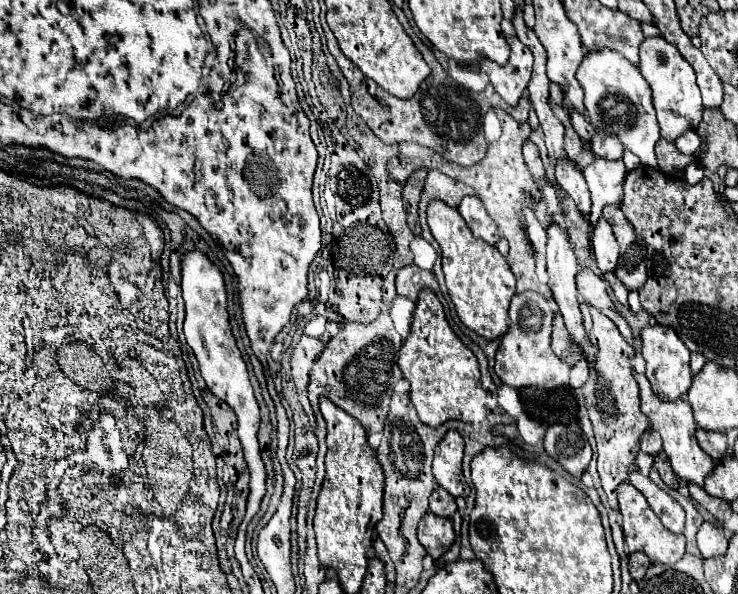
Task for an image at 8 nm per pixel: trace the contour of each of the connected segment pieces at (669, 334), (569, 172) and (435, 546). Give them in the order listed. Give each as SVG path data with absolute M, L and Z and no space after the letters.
M647 325L641 331L641 353L647 361L647 369L645 375L653 387L653 393L661 399L661 401L677 401L681 399L689 387L691 387L691 369L689 369L689 349L685 347L685 343L677 337L677 333L673 329L667 329L663 325Z
M559 159L557 161L557 167L555 167L555 177L557 177L557 183L569 193L569 197L575 201L577 209L583 213L583 215L589 215L589 209L591 209L591 199L589 199L589 189L587 189L587 183L585 183L585 177L583 173L571 165L569 161L565 159Z
M427 513L419 521L417 537L425 551L433 557L433 561L437 561L455 541L451 521L443 521L443 517L435 517L433 513Z

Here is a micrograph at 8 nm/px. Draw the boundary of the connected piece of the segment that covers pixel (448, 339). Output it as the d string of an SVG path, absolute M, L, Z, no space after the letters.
M423 289L419 293L417 307L413 311L411 333L401 345L399 367L403 377L411 383L409 395L419 419L425 425L439 427L449 419L459 419L463 423L477 423L485 419L485 391L481 387L477 359L449 327L443 305L431 289Z

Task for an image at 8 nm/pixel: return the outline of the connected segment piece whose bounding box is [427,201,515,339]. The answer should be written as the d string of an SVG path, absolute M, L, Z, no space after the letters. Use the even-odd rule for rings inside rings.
M443 201L429 203L427 221L431 227L431 235L441 247L445 283L459 319L471 331L487 339L503 337L503 333L509 331L507 311L509 301L515 295L515 275L511 273L505 257L497 251L497 247L473 237L461 213L449 205L443 205Z

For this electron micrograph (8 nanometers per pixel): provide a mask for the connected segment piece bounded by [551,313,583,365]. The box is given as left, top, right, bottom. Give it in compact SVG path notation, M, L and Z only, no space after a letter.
M557 313L555 321L553 321L553 353L563 359L567 365L575 365L579 359L583 359L583 351L579 349L579 345L575 345L567 333L567 327L563 323L563 317Z

